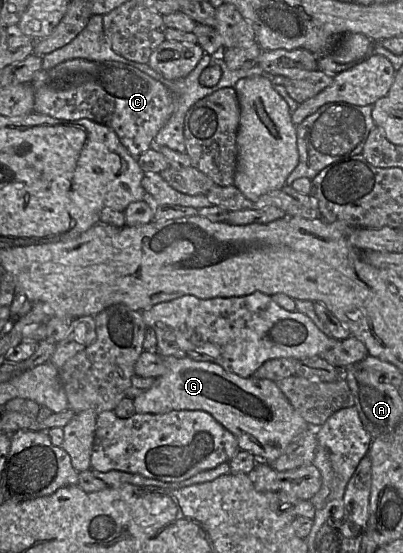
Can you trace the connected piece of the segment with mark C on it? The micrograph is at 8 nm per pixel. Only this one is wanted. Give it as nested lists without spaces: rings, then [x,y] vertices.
[[[70,59],[38,72],[31,82],[35,92],[34,112],[54,118],[77,121],[89,119],[111,128],[129,153],[138,158],[153,146],[153,140],[174,111],[174,97],[160,81],[139,69],[117,61]]]

